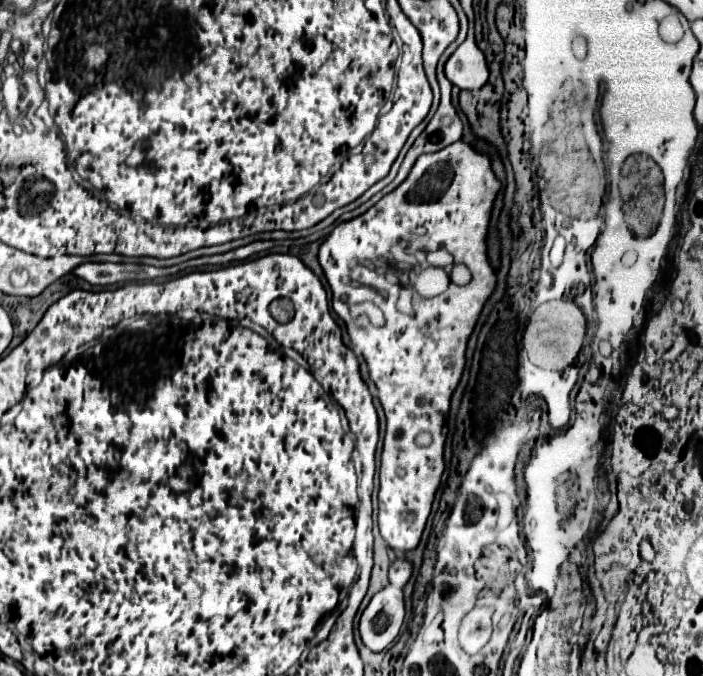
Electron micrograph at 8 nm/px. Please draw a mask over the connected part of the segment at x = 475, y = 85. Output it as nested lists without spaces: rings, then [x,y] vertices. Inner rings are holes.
[[[472,28],[468,32],[468,38],[448,58],[444,72],[446,72],[446,78],[462,90],[478,90],[486,84],[490,70],[482,50],[474,40]]]

